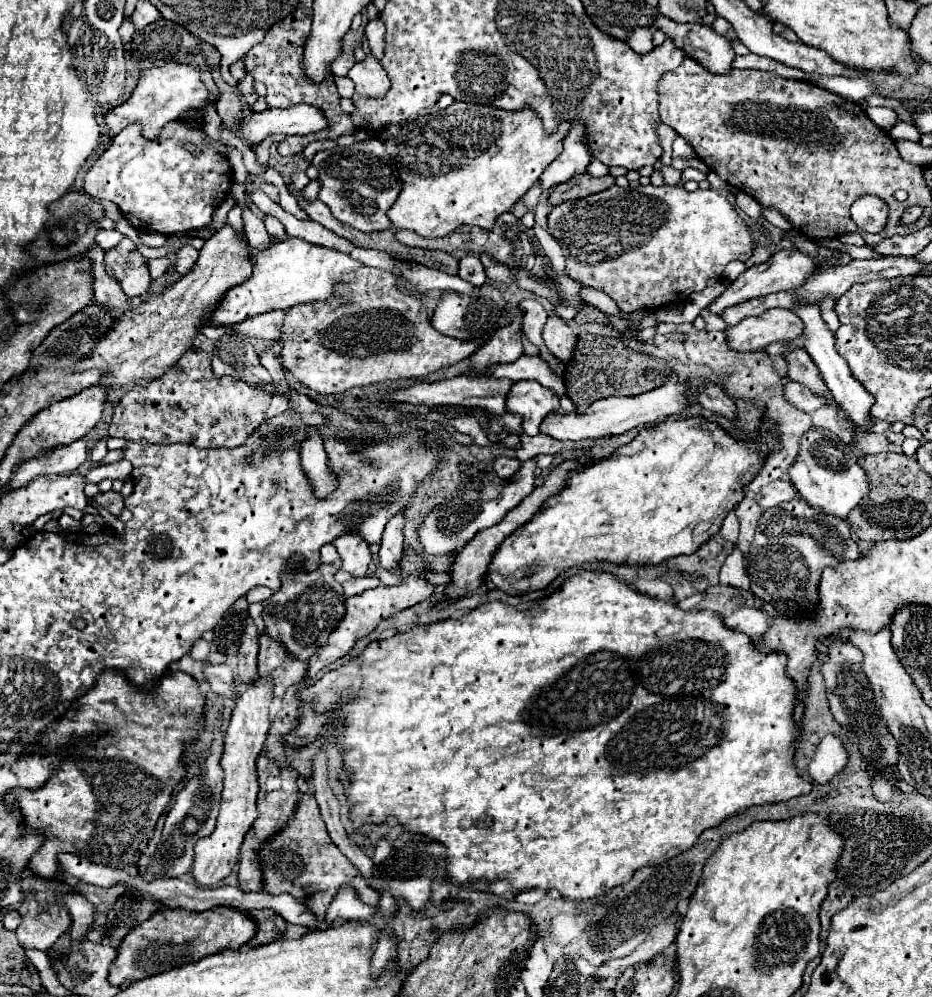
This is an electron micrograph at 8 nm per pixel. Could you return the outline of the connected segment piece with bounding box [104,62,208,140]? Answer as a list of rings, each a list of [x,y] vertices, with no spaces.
[[[166,64],[162,68],[150,68],[144,70],[140,74],[138,86],[134,88],[132,96],[122,102],[120,106],[112,108],[112,112],[108,112],[104,126],[106,126],[106,136],[114,138],[118,132],[122,132],[122,128],[126,128],[128,124],[140,124],[142,126],[142,136],[152,140],[154,136],[158,136],[160,128],[172,120],[178,120],[182,112],[194,108],[194,110],[202,110],[208,98],[208,90],[200,80],[200,68],[196,66],[188,66],[188,64]]]

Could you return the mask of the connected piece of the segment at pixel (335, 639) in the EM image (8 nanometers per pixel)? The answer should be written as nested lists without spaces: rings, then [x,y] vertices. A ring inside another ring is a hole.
[[[406,550],[402,554],[402,560],[398,564],[398,570],[400,570],[400,576],[402,576],[402,582],[396,584],[396,586],[378,586],[378,588],[372,588],[372,590],[364,590],[362,594],[358,596],[350,596],[344,600],[344,606],[346,606],[346,612],[344,612],[344,620],[340,620],[340,624],[336,626],[336,632],[332,632],[332,636],[328,638],[328,644],[322,646],[318,650],[318,658],[324,660],[326,664],[332,664],[336,662],[338,658],[344,658],[350,654],[350,650],[354,648],[354,644],[362,638],[366,638],[384,618],[400,612],[400,610],[406,610],[414,604],[420,604],[422,600],[430,598],[434,594],[434,586],[426,582],[426,572],[428,572],[428,564],[424,562],[424,556],[416,554],[414,550]]]

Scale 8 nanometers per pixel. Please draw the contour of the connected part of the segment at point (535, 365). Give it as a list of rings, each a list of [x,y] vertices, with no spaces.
[[[520,356],[516,362],[512,364],[502,364],[492,368],[490,372],[496,378],[508,378],[512,382],[520,382],[520,380],[538,380],[542,386],[558,392],[558,396],[566,396],[566,386],[562,382],[562,376],[554,374],[548,366],[546,360],[542,358],[532,358],[532,356]]]

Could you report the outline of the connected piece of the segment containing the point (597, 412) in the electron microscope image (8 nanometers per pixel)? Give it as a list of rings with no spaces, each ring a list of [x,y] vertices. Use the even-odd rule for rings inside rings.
[[[670,380],[664,386],[652,390],[652,392],[644,392],[638,396],[612,396],[612,398],[602,398],[596,400],[584,414],[572,412],[572,414],[548,414],[542,424],[540,424],[540,434],[548,434],[554,440],[586,440],[586,438],[602,438],[602,436],[614,436],[614,434],[624,434],[636,426],[644,426],[644,424],[656,424],[672,414],[678,414],[684,410],[684,406],[694,402],[694,396],[698,392],[690,390],[684,382],[678,380]]]

